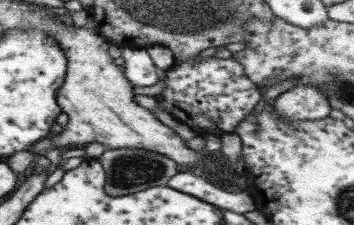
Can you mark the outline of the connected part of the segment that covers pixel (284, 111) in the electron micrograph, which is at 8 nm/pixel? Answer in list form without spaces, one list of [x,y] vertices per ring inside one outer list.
[[[312,85],[294,86],[274,100],[274,111],[281,119],[295,123],[304,119],[319,120],[330,115],[332,107],[326,97]]]

